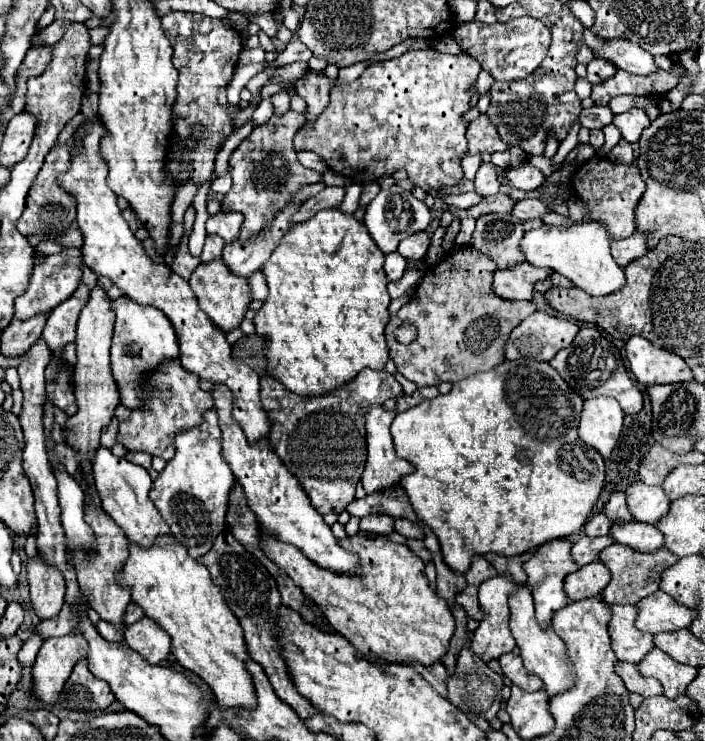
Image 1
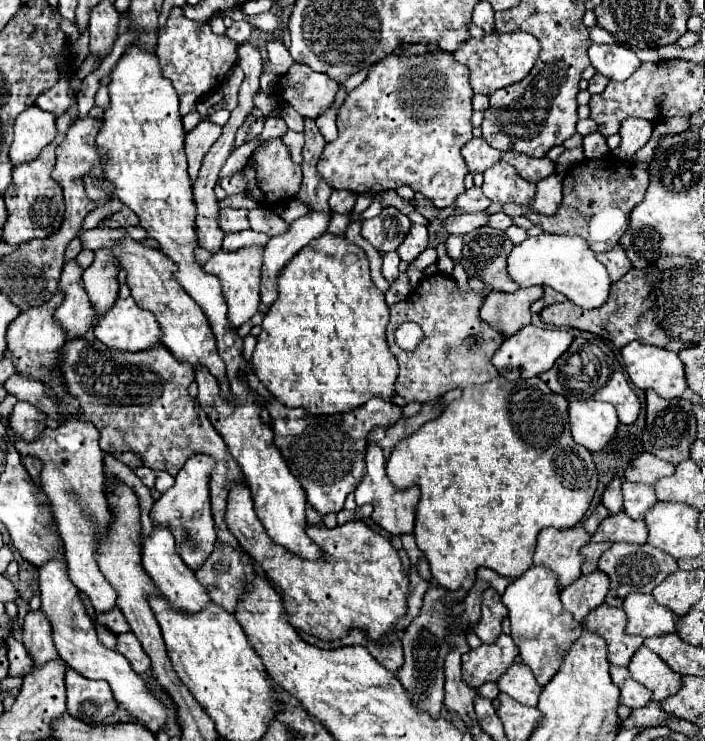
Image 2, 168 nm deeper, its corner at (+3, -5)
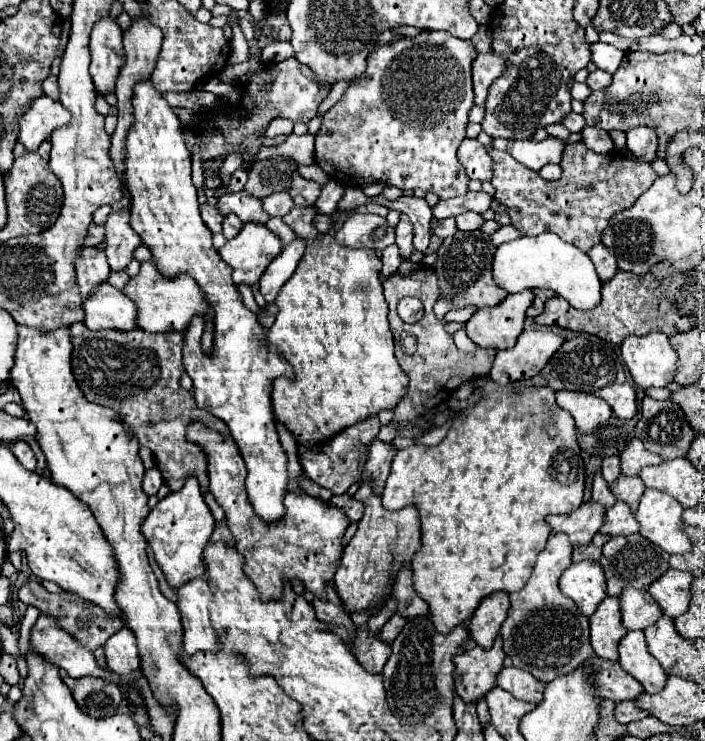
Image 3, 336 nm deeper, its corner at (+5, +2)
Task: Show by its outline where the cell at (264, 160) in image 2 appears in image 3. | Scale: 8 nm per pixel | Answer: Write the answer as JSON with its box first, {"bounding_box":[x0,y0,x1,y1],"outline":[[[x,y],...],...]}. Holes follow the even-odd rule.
{"bounding_box":[290,170,322,206],"outline":[[[294,170],[294,180],[292,180],[292,186],[290,186],[290,196],[294,200],[294,206],[312,206],[318,196],[320,196],[320,190],[322,186],[318,182],[310,182],[310,180],[304,180],[296,170]]]}

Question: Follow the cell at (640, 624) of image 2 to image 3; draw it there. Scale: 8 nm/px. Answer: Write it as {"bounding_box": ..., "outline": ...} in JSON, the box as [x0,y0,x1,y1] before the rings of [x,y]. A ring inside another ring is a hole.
{"bounding_box":[618,588,662,630],"outline":[[[624,588],[618,598],[620,598],[622,624],[626,630],[644,630],[662,616],[660,606],[646,590]]]}

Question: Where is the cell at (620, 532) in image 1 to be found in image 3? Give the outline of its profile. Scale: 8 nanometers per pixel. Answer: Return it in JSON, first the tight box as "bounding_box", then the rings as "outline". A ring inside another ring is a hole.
{"bounding_box":[600,502,638,536],"outline":[[[616,502],[612,508],[606,510],[606,518],[600,532],[608,536],[630,536],[636,534],[638,528],[638,520],[634,518],[630,506],[626,506],[626,502]]]}

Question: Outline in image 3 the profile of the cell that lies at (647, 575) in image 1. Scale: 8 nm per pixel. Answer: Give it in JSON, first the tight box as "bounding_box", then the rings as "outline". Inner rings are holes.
{"bounding_box":[600,534,670,596],"outline":[[[640,534],[610,538],[606,542],[602,558],[600,558],[600,564],[602,564],[604,574],[606,574],[606,582],[608,582],[608,594],[610,596],[618,596],[626,586],[632,586],[632,588],[638,588],[638,590],[646,590],[650,586],[650,582],[654,582],[658,576],[662,576],[670,568],[668,566],[668,558],[670,558],[668,552],[664,552],[656,544],[650,544]],[[658,556],[662,556],[662,568],[656,562]],[[654,562],[656,562],[658,568],[654,568]]]}

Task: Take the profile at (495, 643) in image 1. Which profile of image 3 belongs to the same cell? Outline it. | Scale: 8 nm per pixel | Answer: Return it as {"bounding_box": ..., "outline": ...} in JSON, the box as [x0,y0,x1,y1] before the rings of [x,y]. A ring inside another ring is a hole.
{"bounding_box":[454,638,504,704],"outline":[[[496,638],[490,650],[474,648],[454,656],[454,688],[466,704],[476,704],[488,690],[496,686],[496,676],[502,670],[504,652],[502,640]]]}

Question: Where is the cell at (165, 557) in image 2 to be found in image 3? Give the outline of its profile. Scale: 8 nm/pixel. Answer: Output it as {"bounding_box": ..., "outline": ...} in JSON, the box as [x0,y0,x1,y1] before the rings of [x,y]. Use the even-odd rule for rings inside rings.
{"bounding_box":[178,578,218,654],"outline":[[[198,578],[192,582],[186,582],[182,588],[178,588],[178,608],[182,614],[182,626],[184,626],[184,650],[186,654],[196,652],[216,652],[218,650],[218,638],[210,626],[208,618],[208,606],[210,606],[210,588],[208,584]]]}

